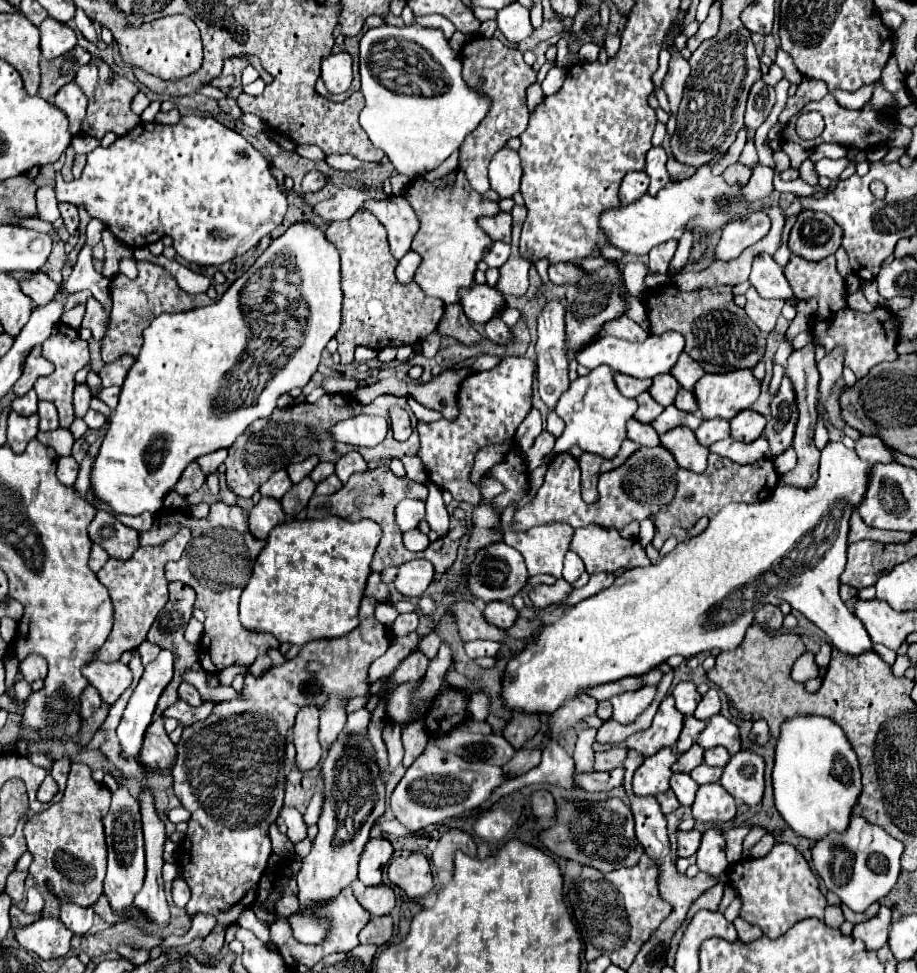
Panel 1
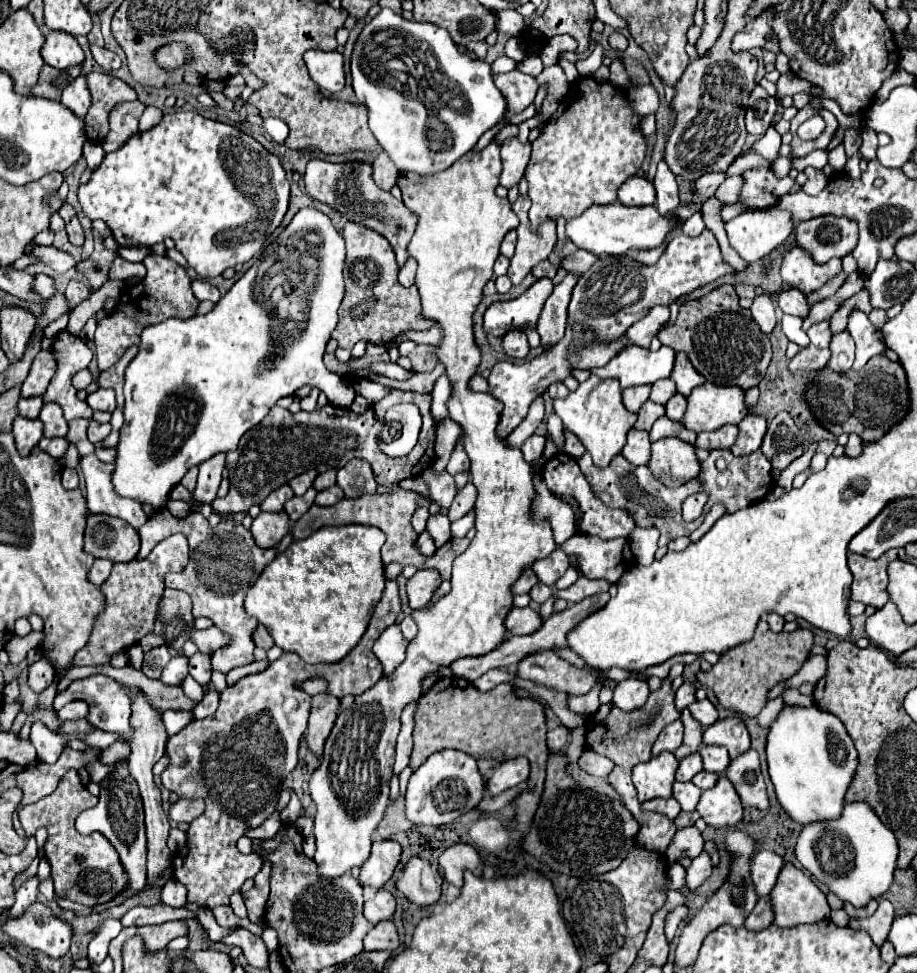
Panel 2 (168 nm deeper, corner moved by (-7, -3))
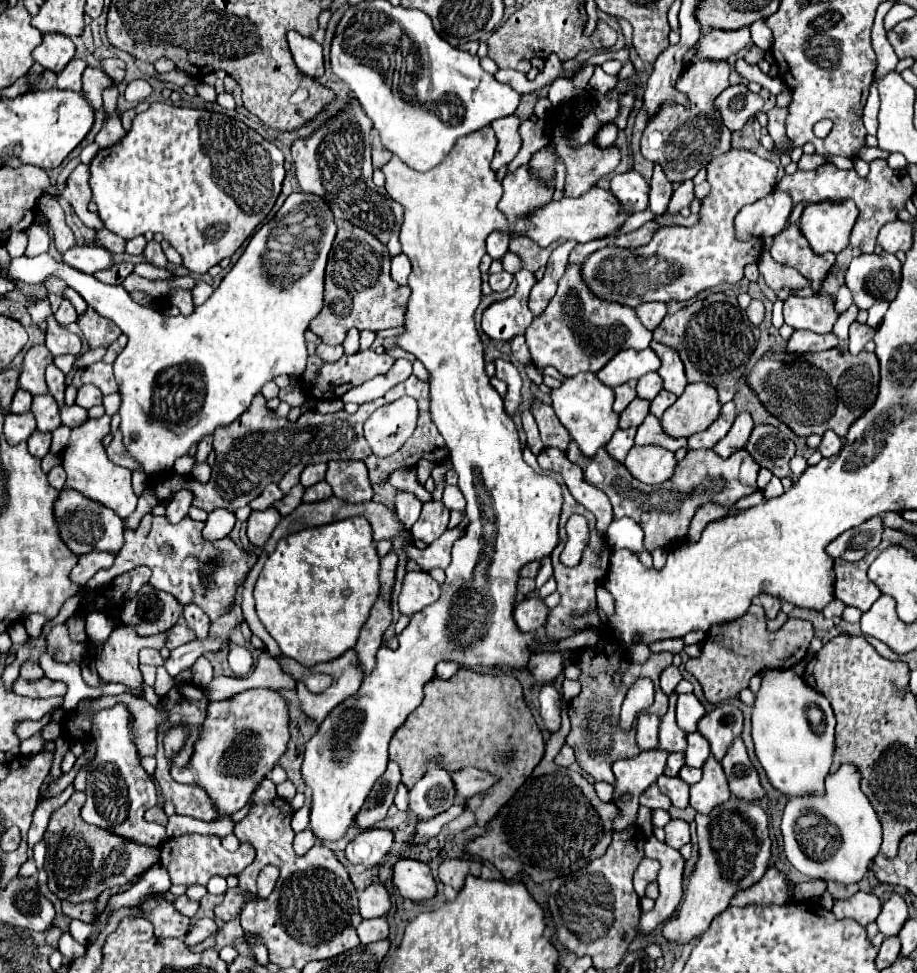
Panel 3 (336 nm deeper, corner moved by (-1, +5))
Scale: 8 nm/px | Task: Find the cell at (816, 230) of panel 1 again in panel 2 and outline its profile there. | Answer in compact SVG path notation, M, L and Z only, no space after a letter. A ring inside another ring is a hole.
M822 215L796 225L796 239L816 263L828 263L832 257L844 257L858 243L858 225L848 217Z

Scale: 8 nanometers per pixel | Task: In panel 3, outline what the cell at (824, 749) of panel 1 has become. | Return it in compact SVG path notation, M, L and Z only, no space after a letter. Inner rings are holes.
M792 669L764 671L762 687L756 693L756 705L752 711L752 739L756 757L774 789L786 797L822 795L824 779L830 773L836 749L834 731L836 717L824 695L818 695L814 689L810 689ZM810 707L822 711L822 721L818 725L810 725L808 721Z

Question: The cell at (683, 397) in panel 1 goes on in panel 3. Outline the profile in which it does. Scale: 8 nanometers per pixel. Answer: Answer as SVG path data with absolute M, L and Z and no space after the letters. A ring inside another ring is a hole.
M660 391L660 395L652 399L650 413L656 415L656 417L660 417L660 415L662 415L674 401L676 401L676 399L674 399L674 395L670 395L670 391Z

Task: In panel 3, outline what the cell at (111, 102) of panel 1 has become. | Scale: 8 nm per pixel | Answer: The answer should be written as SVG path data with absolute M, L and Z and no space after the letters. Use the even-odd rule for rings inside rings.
M88 67L82 75L82 83L84 83L84 89L82 89L84 99L94 107L94 111L98 111L102 107L102 91L112 87L114 81L102 69Z

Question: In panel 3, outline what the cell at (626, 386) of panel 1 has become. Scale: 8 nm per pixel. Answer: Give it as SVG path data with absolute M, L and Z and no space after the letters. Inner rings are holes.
M632 379L630 383L624 383L622 387L614 387L614 393L616 393L616 401L614 401L614 411L616 413L622 413L626 407L628 407L628 403L632 401L632 399L636 399L636 379Z

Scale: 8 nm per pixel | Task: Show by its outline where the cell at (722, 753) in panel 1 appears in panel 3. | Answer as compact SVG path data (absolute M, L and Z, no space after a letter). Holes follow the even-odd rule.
M698 731L688 733L686 765L690 765L690 767L702 767L708 757L710 757L710 743L706 743L706 739Z

